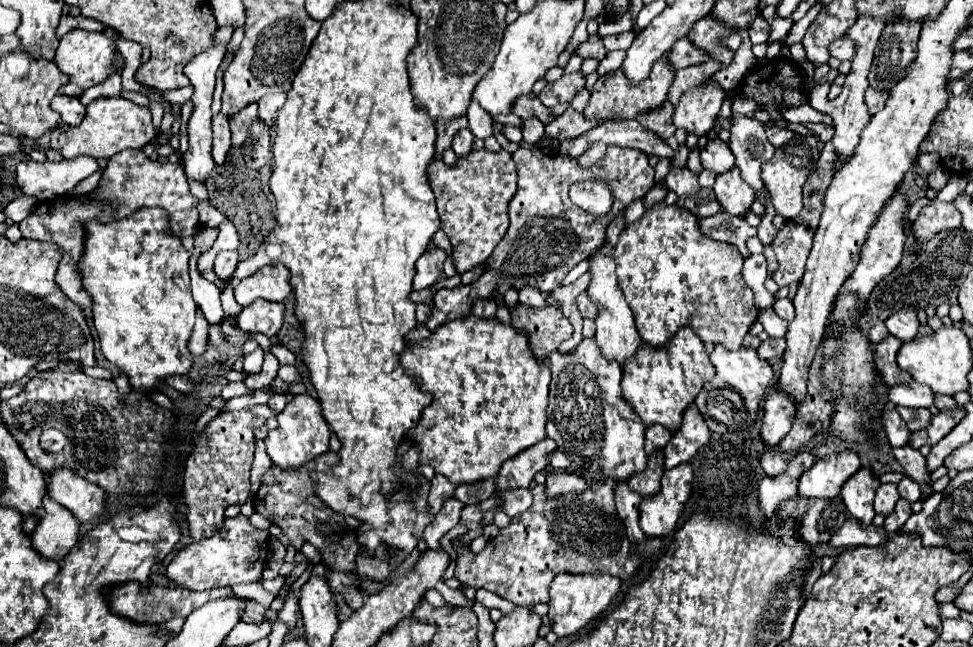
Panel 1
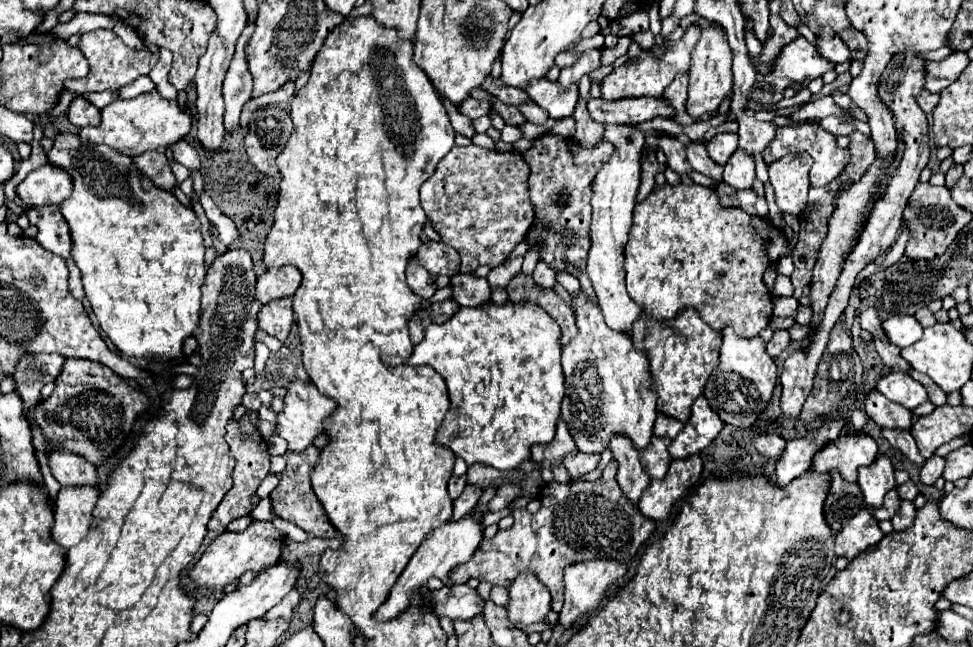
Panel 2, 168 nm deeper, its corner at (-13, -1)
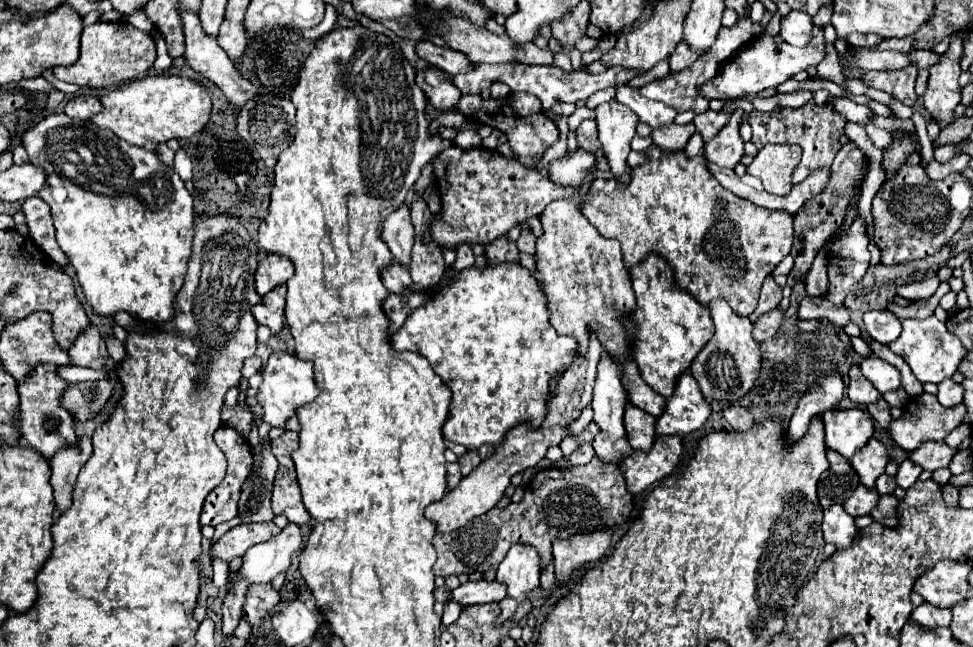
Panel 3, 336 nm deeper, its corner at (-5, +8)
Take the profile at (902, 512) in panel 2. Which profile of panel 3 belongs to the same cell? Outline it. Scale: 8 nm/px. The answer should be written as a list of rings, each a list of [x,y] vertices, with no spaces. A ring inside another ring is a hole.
[[[882,495],[878,501],[878,507],[870,515],[878,523],[888,525],[892,521],[892,527],[896,527],[896,507],[898,507],[898,499],[894,495]]]

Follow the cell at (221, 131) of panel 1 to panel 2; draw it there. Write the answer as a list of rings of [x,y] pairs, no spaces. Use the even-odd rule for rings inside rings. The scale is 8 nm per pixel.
[[[248,22],[236,42],[236,52],[234,52],[234,58],[226,72],[224,86],[222,86],[222,96],[226,102],[226,112],[224,112],[226,130],[232,130],[238,126],[240,110],[250,100],[250,94],[252,94],[252,76],[248,72],[246,52],[244,52],[246,42],[250,40],[252,32],[254,32],[254,22]]]

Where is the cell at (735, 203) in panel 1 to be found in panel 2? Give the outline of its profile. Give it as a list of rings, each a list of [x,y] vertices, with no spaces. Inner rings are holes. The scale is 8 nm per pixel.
[[[738,148],[730,160],[724,164],[724,182],[738,188],[738,190],[746,190],[752,188],[752,182],[756,178],[756,166],[754,166],[754,158]]]

